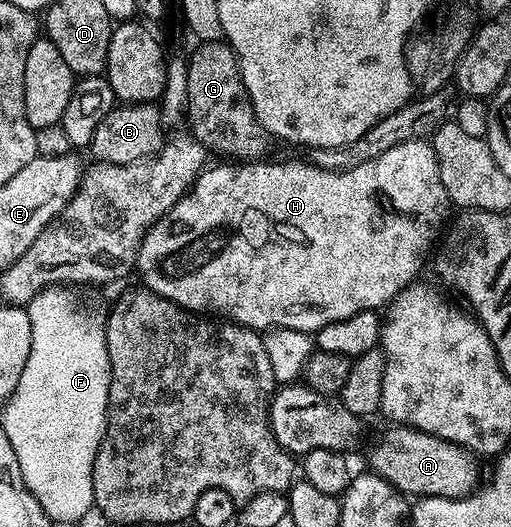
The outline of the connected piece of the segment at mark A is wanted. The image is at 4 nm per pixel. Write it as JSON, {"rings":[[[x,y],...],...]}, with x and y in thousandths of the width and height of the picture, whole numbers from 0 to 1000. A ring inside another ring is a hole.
{"rings":[[[773,806],[736,841],[726,860],[724,888],[771,928],[806,945],[877,943],[898,951],[939,926],[937,875],[939,869],[922,854],[879,833],[802,814],[798,806]]]}

